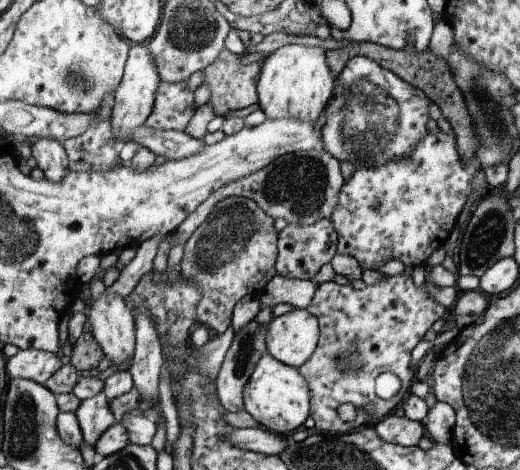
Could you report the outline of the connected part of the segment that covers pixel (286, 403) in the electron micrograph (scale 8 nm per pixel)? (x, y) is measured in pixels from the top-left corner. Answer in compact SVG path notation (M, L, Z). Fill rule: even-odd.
M266 352L248 379L246 390L243 391L243 401L246 412L260 426L276 434L290 434L298 430L308 418L310 388L299 369L276 360Z

